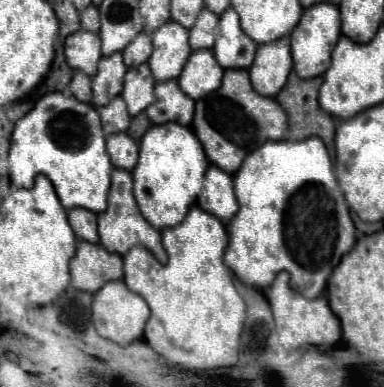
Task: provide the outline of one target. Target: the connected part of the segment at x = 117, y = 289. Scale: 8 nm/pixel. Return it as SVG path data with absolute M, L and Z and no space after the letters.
M115 279L113 283L105 283L101 291L93 297L93 325L97 333L117 345L129 345L143 337L145 323L149 319L149 305L145 299L125 287L124 279Z

